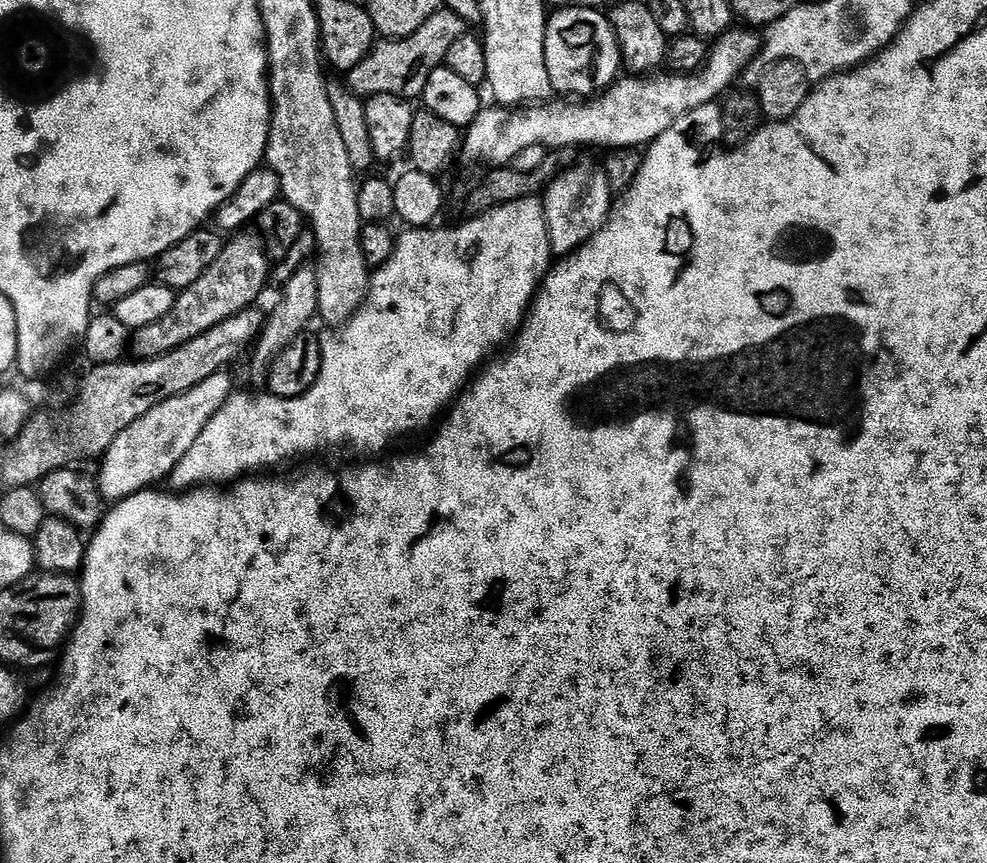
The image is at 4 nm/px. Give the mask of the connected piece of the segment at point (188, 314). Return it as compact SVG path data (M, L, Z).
M236 234L225 243L222 254L194 282L194 286L184 289L177 295L174 306L166 318L158 318L158 322L150 322L150 326L142 326L135 329L134 342L136 338L137 360L153 360L162 354L170 354L170 350L178 350L178 346L186 346L190 338L198 338L198 334L206 334L214 326L226 322L239 312L249 311L252 304L260 296L264 283L268 280L269 257L266 255L265 247L248 234Z

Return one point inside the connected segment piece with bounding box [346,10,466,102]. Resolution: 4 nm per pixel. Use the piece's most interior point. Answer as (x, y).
(400, 68)

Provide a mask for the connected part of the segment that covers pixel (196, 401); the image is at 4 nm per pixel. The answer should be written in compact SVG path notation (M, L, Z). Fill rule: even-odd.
M227 371L215 372L206 382L198 382L190 390L178 394L174 398L166 398L158 406L154 406L146 414L126 430L122 430L114 438L110 447L105 450L99 461L98 492L105 501L119 502L133 496L135 492L151 489L159 482L167 481L172 475L174 466L182 462L182 454L190 450L194 438L202 432L206 422L228 400L234 390L232 380Z

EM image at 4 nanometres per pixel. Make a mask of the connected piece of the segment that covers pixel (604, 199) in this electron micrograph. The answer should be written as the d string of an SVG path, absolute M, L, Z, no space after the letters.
M576 164L565 167L543 193L544 217L550 234L552 251L567 254L581 248L608 220L614 203L614 193L603 167L596 164Z

